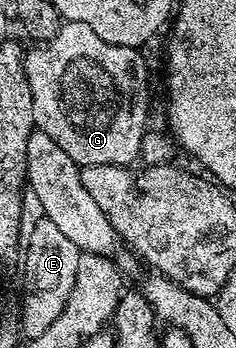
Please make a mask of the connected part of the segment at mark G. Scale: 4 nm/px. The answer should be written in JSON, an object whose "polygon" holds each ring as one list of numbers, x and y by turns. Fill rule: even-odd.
{"polygon":[[63,22,61,29,56,33,56,37,52,37,50,42,45,45,34,45,34,48,27,50,24,55,24,69,28,77,28,89,32,89,32,117,34,118,34,126,37,130,43,131,52,137,64,152,72,157,80,168,88,165,116,165,124,167,133,164,133,159,139,158,142,149,142,135,148,129,146,123,146,110,150,107,150,91,146,88,146,59,142,56,143,52,136,47,121,47,120,45,112,45,108,41,104,41,100,37,96,37,96,33,88,25,83,23]]}

